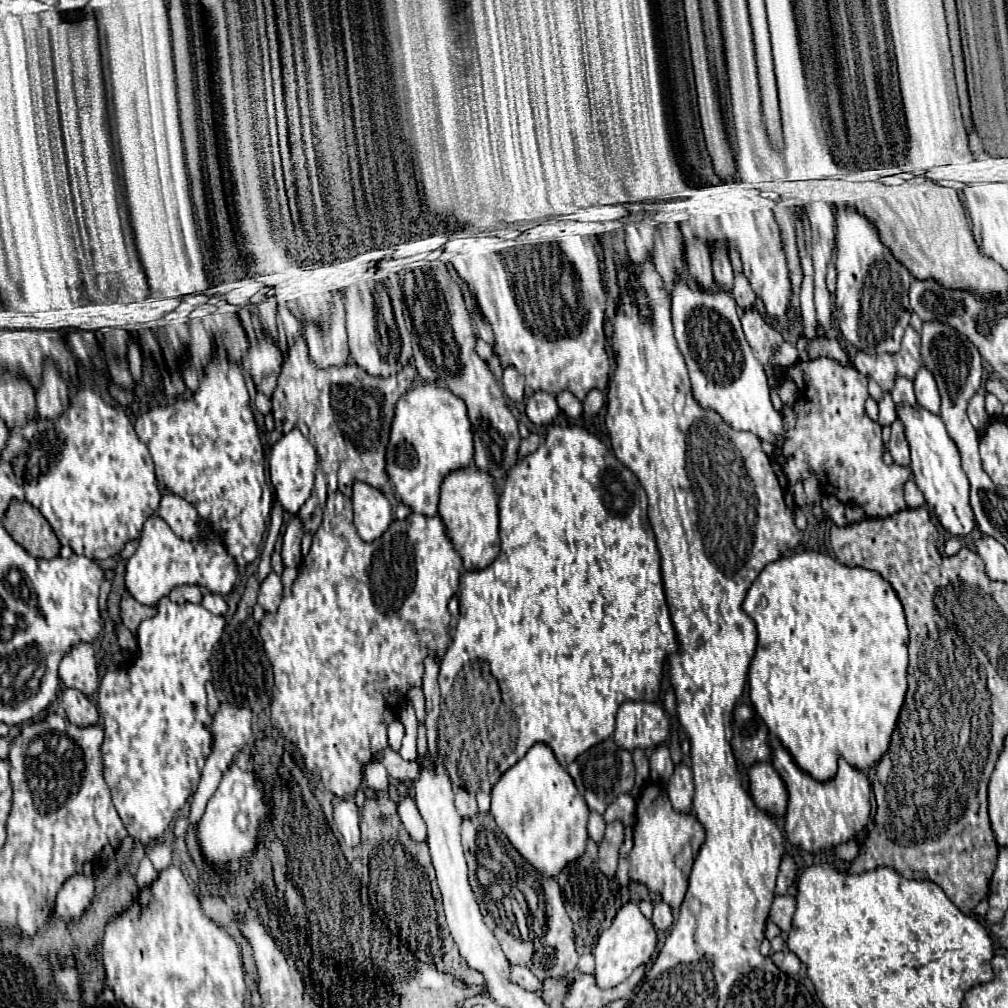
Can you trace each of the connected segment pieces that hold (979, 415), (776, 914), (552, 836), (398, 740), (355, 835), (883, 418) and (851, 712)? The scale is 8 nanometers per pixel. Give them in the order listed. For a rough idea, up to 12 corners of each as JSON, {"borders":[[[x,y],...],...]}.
{"borders":[[[982,392],[969,401],[967,414],[979,436],[990,423]],[[792,894],[776,896],[770,920],[788,932],[796,910]],[[550,746],[492,786],[512,846],[556,876],[586,850],[588,806]],[[400,720],[388,726],[390,748],[398,752],[404,736]],[[354,798],[334,808],[348,846],[360,844],[360,810]],[[884,392],[884,400],[878,402],[882,426],[896,420],[896,406],[890,392]],[[768,564],[750,701],[818,782],[874,768],[908,628],[874,570]]]}

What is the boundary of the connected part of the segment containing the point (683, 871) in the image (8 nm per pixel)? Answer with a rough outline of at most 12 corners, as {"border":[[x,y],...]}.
{"border":[[664,786],[636,806],[630,880],[680,908],[704,828]]}

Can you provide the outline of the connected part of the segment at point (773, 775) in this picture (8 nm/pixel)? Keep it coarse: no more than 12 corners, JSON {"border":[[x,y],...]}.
{"border":[[770,762],[748,770],[754,804],[780,818],[788,794]]}

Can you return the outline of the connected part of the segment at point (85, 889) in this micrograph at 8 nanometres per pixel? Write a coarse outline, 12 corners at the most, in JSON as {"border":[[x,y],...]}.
{"border":[[76,874],[62,884],[54,912],[78,920],[94,900],[94,878]]}

